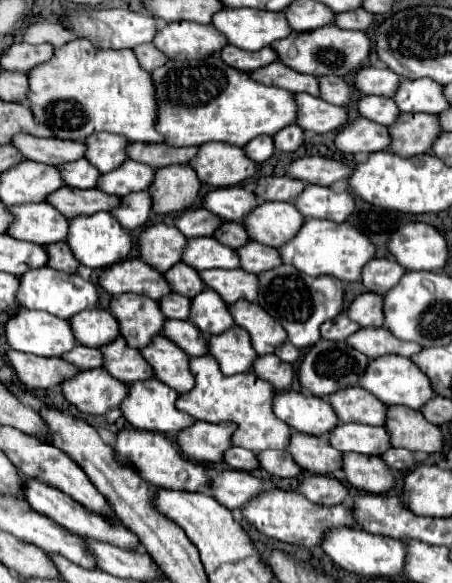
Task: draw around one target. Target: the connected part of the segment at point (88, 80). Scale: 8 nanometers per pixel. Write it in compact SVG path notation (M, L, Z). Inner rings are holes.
M75 39L67 45L63 45L61 49L55 51L53 59L49 59L47 63L41 63L39 67L35 67L33 71L29 71L29 101L31 101L31 111L35 115L35 119L47 127L51 127L55 131L55 137L59 139L73 139L73 141L85 141L89 135L99 133L99 131L107 131L107 133L117 133L117 135L125 135L129 141L143 141L143 143L163 143L165 139L161 139L161 133L155 129L157 123L157 99L153 99L153 79L149 79L149 71L145 71L139 63L137 57L133 55L131 49L99 49L95 47L89 39Z

